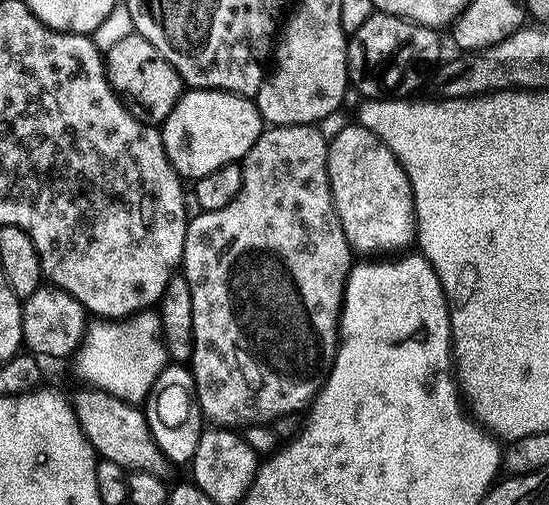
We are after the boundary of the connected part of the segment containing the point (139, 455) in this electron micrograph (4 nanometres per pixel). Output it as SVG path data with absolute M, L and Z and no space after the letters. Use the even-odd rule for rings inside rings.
M81 386L71 396L71 403L83 434L100 459L119 462L119 466L127 470L164 473L164 468L167 468L166 458L153 440L145 421L145 413L138 405L129 404L126 400L115 398L92 386Z

